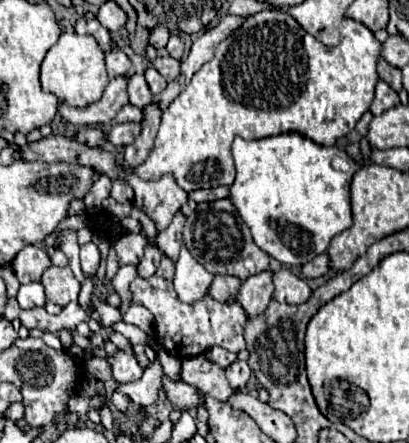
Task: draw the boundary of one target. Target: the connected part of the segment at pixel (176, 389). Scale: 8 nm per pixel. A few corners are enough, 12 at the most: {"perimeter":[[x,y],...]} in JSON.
{"perimeter":[[162,377],[168,400],[188,410],[204,400],[196,388]]}

